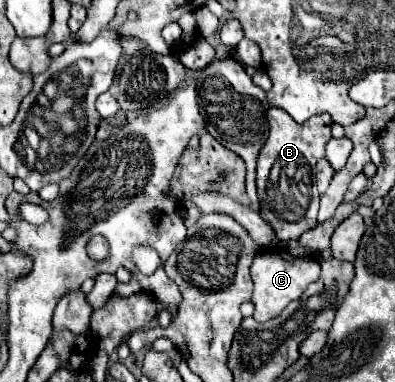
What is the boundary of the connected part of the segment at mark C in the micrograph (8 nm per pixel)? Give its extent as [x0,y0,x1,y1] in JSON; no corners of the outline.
[250,249,320,321]

